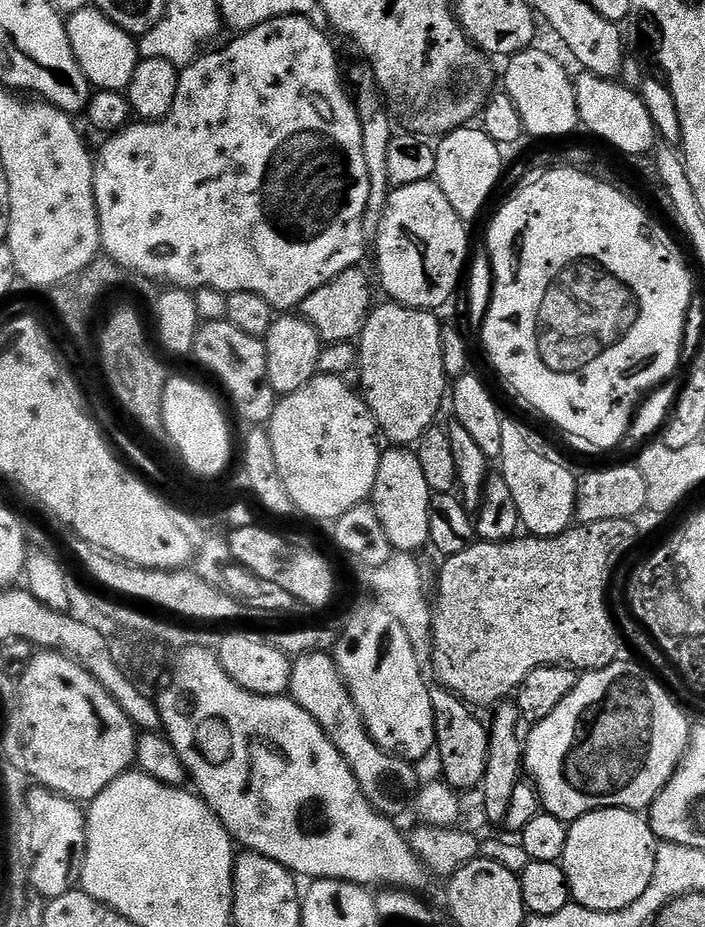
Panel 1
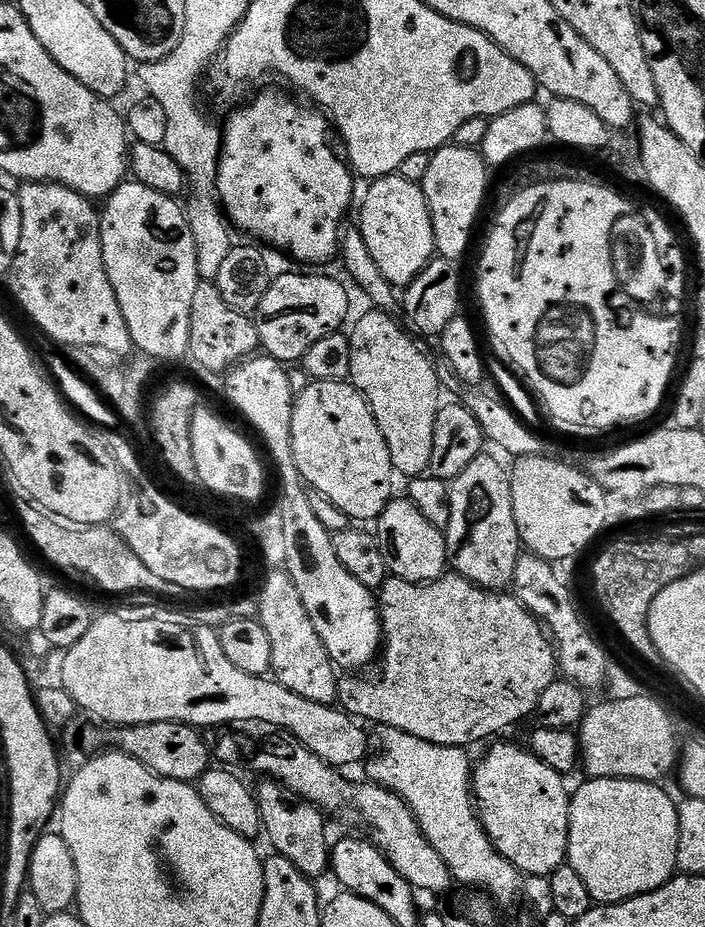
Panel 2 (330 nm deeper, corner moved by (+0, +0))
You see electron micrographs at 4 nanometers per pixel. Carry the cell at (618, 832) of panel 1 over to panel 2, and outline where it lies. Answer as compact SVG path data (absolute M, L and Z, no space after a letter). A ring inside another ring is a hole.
M585 779L580 789L573 791L568 805L567 867L575 870L586 882L597 905L621 904L635 896L653 892L677 875L678 834L680 813L677 801L663 792L661 785L647 780Z

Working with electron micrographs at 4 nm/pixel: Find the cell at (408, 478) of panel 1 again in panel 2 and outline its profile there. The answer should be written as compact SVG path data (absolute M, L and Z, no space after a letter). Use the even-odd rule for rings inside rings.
M393 498L388 501L384 513L375 521L374 535L380 543L384 561L388 563L388 571L395 579L411 584L430 584L445 575L449 567L445 533L435 528L407 498Z

